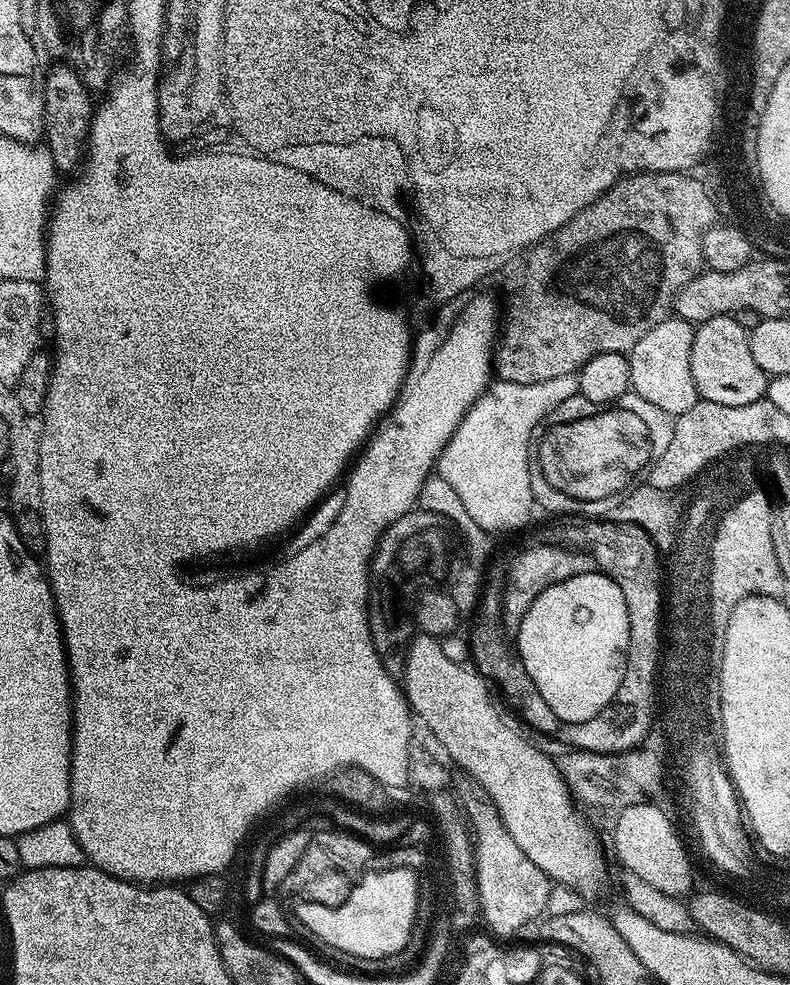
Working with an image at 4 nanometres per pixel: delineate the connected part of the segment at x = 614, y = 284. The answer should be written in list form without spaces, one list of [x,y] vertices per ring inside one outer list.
[[[635,172],[621,177],[612,188],[606,189],[596,200],[590,202],[570,222],[566,222],[558,230],[554,230],[538,243],[531,244],[511,261],[508,273],[504,276],[504,292],[508,301],[502,304],[502,335],[495,341],[492,366],[495,375],[506,382],[546,382],[546,378],[558,378],[558,374],[579,373],[580,367],[587,360],[603,352],[629,353],[632,347],[658,322],[668,319],[674,308],[678,290],[690,282],[702,271],[704,255],[700,232],[712,218],[712,206],[700,189],[700,184],[692,183],[680,176],[652,176],[649,172]]]

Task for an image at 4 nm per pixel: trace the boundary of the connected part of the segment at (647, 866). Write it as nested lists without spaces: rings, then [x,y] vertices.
[[[634,808],[624,813],[624,819],[615,821],[612,832],[612,844],[616,847],[616,856],[625,865],[627,871],[638,874],[650,886],[662,890],[662,894],[670,894],[677,898],[687,897],[692,890],[691,866],[684,861],[684,852],[672,835],[668,821],[660,812],[652,808]]]

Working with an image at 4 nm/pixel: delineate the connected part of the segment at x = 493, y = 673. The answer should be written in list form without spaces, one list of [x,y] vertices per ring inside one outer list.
[[[487,590],[483,593],[480,607],[478,613],[480,612],[480,618],[476,619],[474,622],[474,628],[472,632],[469,633],[469,644],[472,647],[473,659],[478,659],[478,664],[476,666],[477,671],[482,673],[491,682],[498,684],[499,688],[502,690],[503,696],[506,698],[507,702],[518,712],[519,716],[534,730],[542,733],[542,736],[552,736],[555,735],[560,728],[562,722],[554,714],[554,710],[547,705],[546,700],[542,697],[542,694],[538,691],[538,686],[534,685],[534,682],[527,684],[525,681],[525,674],[523,665],[520,663],[519,659],[516,659],[508,652],[506,644],[504,642],[503,636],[500,634],[502,630],[502,621],[500,618],[500,596],[492,590]]]

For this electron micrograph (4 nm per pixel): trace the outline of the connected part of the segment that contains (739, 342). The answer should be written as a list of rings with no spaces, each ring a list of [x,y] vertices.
[[[715,316],[706,322],[695,325],[696,333],[690,350],[690,370],[694,374],[694,386],[699,399],[719,402],[721,406],[747,406],[750,402],[765,399],[769,375],[758,366],[748,341],[749,329],[738,326],[731,316]]]

